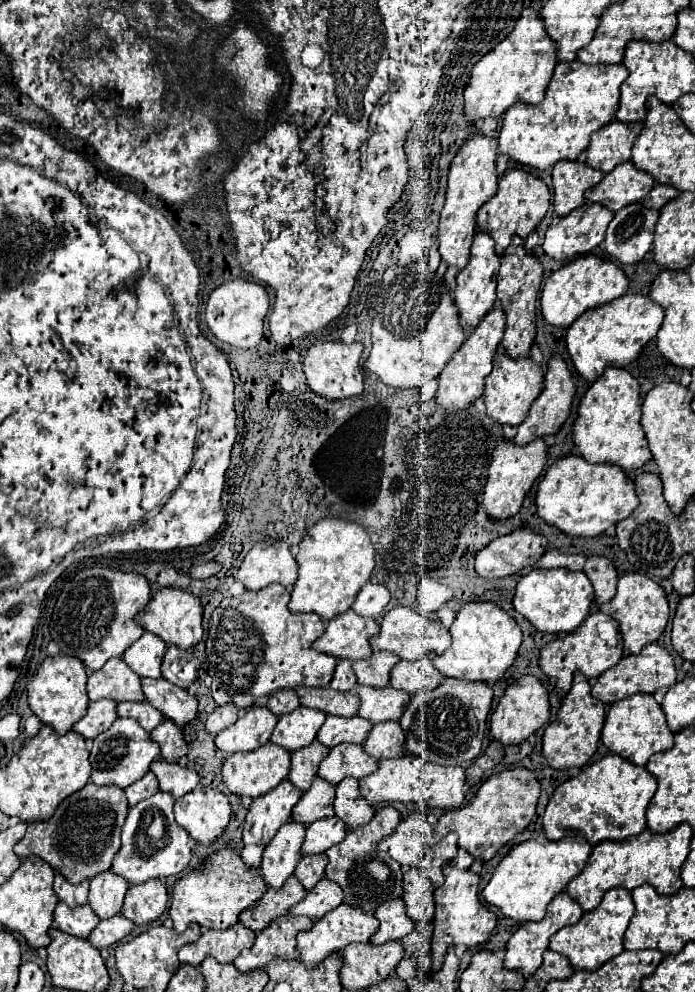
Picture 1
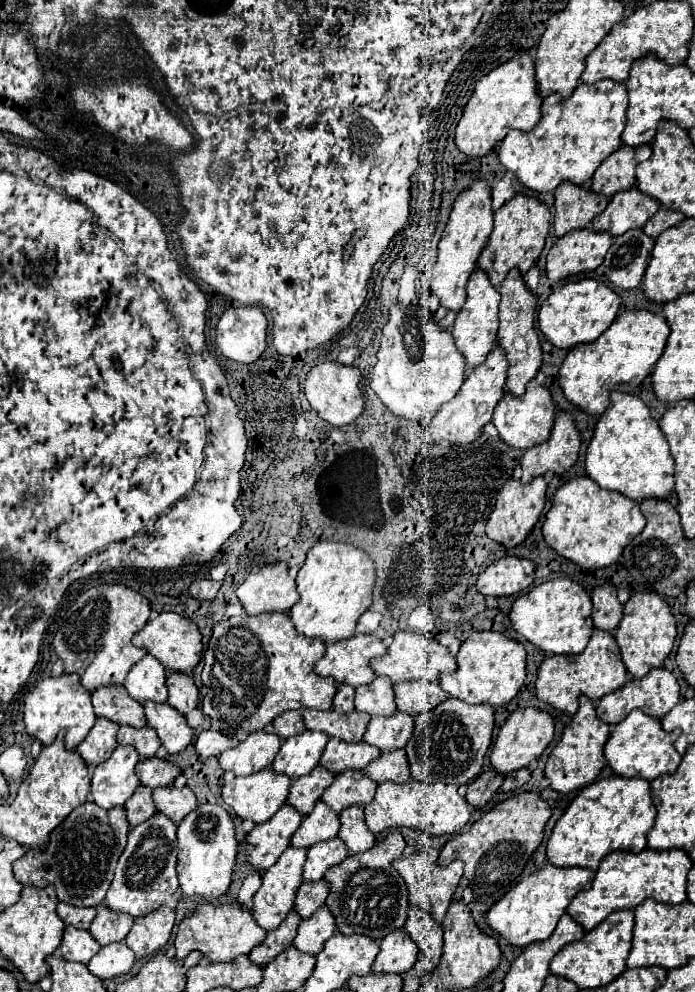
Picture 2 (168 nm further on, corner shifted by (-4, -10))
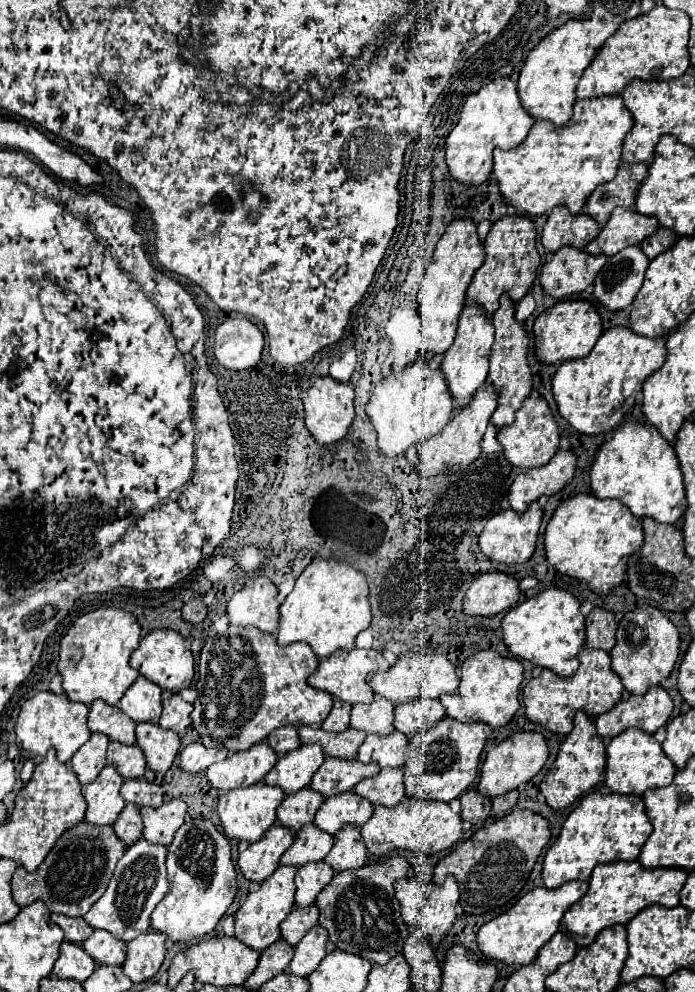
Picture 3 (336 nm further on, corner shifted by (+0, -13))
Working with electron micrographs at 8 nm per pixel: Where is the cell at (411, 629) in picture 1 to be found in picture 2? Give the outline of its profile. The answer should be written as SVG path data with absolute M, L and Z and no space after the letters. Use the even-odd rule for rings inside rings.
M396 631L392 645L388 647L388 653L384 657L372 659L370 667L378 675L390 677L394 683L398 681L408 681L408 679L428 679L436 681L440 673L444 671L454 671L456 669L456 659L448 651L448 647L440 645L434 637L426 633L416 633L416 631Z

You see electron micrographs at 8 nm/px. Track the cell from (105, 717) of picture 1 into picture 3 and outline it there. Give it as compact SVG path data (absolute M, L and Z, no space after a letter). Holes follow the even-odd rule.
M92 734L90 740L72 756L70 768L80 780L80 784L90 784L96 780L100 770L106 766L104 750L108 748L108 738L104 734Z

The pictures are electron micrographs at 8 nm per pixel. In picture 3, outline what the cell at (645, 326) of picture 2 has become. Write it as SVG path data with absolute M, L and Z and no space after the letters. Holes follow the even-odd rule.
M610 328L606 332L602 332L602 336L598 338L596 346L592 348L592 352L586 358L580 360L568 360L562 362L552 378L552 392L554 392L554 400L558 404L558 412L564 420L568 420L568 424L578 430L580 434L606 434L610 430L614 430L624 416L630 414L630 408L636 404L636 396L642 390L644 380L654 374L656 370L662 368L666 360L666 346L662 338L644 338L640 334L632 334L628 328Z

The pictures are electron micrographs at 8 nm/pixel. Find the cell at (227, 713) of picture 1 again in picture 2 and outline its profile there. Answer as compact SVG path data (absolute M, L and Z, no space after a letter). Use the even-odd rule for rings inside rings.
M208 729L208 731L202 731L198 735L198 741L196 741L196 751L202 755L202 757L218 757L222 751L226 749L232 749L238 745L238 739L236 737L230 737L222 731L216 731L216 729Z

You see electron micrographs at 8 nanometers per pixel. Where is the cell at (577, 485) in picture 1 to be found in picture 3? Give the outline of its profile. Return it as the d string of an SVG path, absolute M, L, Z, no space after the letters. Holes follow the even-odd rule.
M578 494L564 500L544 532L546 560L560 572L584 580L596 594L608 594L622 584L628 558L644 544L642 522L618 500L600 500L592 494Z

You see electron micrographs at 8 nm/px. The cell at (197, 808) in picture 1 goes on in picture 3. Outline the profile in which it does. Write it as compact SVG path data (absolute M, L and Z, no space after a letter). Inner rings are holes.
M188 818L168 848L166 870L170 886L150 916L150 930L164 934L170 944L196 944L214 932L218 920L230 908L238 892L230 844L210 820Z

